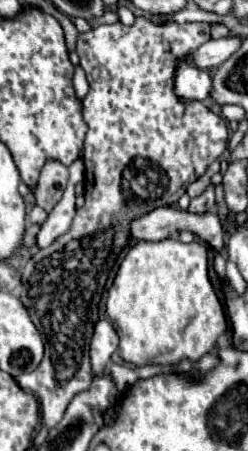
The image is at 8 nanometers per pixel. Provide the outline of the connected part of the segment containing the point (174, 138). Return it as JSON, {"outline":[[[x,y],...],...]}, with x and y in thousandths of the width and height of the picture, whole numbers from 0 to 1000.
{"outline":[[[552,35],[528,58],[488,49],[415,53],[319,75],[310,84],[302,111],[319,120],[319,142],[359,177],[359,204],[335,217],[335,262],[359,279],[335,328],[343,452],[335,461],[310,461],[294,497],[254,523],[238,523],[198,550],[165,550],[141,568],[125,568],[85,616],[85,670],[165,736],[181,758],[181,794],[141,825],[77,834],[69,851],[101,869],[125,865],[125,874],[149,878],[165,931],[190,949],[214,949],[254,927],[278,887],[367,851],[359,758],[375,745],[375,723],[399,705],[399,670],[431,630],[431,608],[456,590],[448,581],[464,581],[520,532],[520,488],[633,457],[706,452],[746,430],[746,417],[819,390],[835,368],[915,328],[923,293],[907,266],[859,253],[835,235],[810,235],[810,226],[730,222],[698,204],[698,164],[730,133],[770,124],[843,84],[851,75],[835,49],[714,53],[690,40],[609,44],[585,35]]]}

